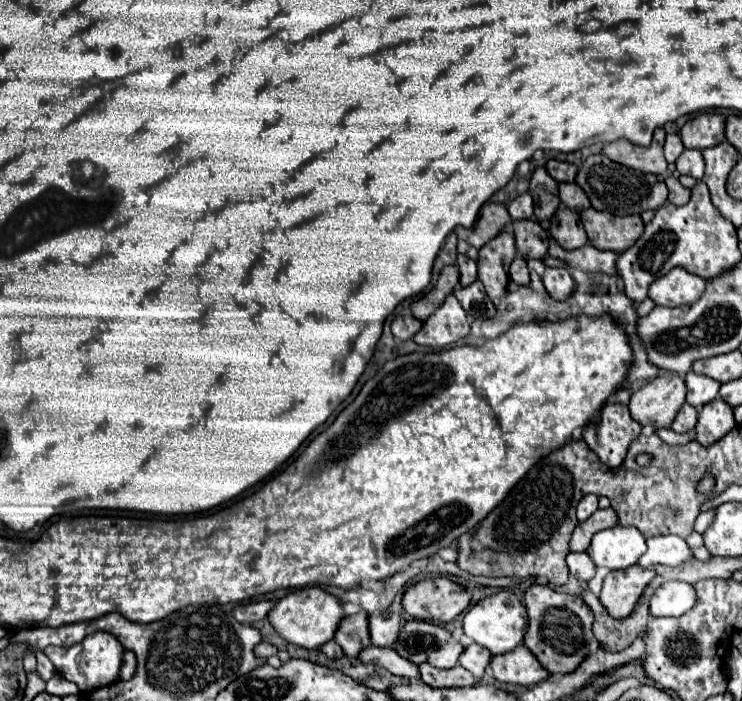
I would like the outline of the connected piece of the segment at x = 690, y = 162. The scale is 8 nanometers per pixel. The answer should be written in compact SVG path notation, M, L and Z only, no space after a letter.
M686 149L680 159L676 161L676 167L682 175L690 175L694 179L702 179L704 175L704 157L696 149Z

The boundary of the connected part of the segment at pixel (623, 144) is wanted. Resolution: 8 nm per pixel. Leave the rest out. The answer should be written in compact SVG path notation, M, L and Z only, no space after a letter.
M656 129L654 137L652 137L652 145L650 147L636 147L634 143L628 141L616 141L616 143L606 143L604 145L604 155L620 165L632 167L636 171L644 171L644 173L654 173L660 175L666 171L668 163L664 159L662 147L664 147L664 129Z

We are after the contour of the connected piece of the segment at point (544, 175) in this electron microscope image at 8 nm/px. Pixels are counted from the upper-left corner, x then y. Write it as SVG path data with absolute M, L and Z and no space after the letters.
M538 167L532 173L530 195L536 203L534 213L536 213L538 223L550 221L560 207L560 197L558 197L558 183L548 175L548 171L544 167Z

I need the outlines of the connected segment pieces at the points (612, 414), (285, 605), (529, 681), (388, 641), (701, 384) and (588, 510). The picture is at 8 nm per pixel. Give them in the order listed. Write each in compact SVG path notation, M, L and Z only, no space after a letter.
M606 403L600 411L600 419L596 423L588 423L582 431L584 441L602 463L608 467L620 467L628 445L640 435L642 425L630 417L626 405Z
M304 587L288 593L284 599L276 603L276 607L270 611L268 619L272 627L290 643L304 647L304 649L316 649L334 639L334 633L340 625L340 621L346 617L342 601L328 591L320 587Z
M516 647L510 653L492 657L490 669L500 683L512 683L512 685L536 685L548 679L548 671L538 663L538 659L524 647Z
M380 613L370 615L370 635L372 645L376 647L392 647L398 639L400 627L404 625L404 619L400 613Z
M690 371L686 375L686 387L688 387L688 395L686 395L686 401L700 409L702 405L710 403L712 399L718 397L718 389L720 389L720 383L714 381L714 379L708 379L708 377L700 377L696 375L694 371Z
M584 495L578 503L578 521L586 521L596 509L598 509L598 497L596 495Z

